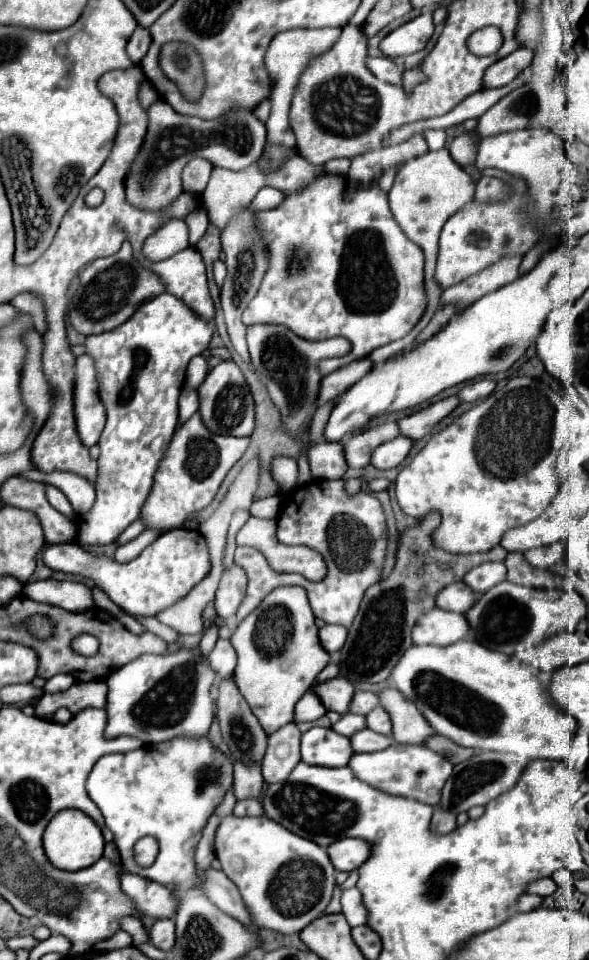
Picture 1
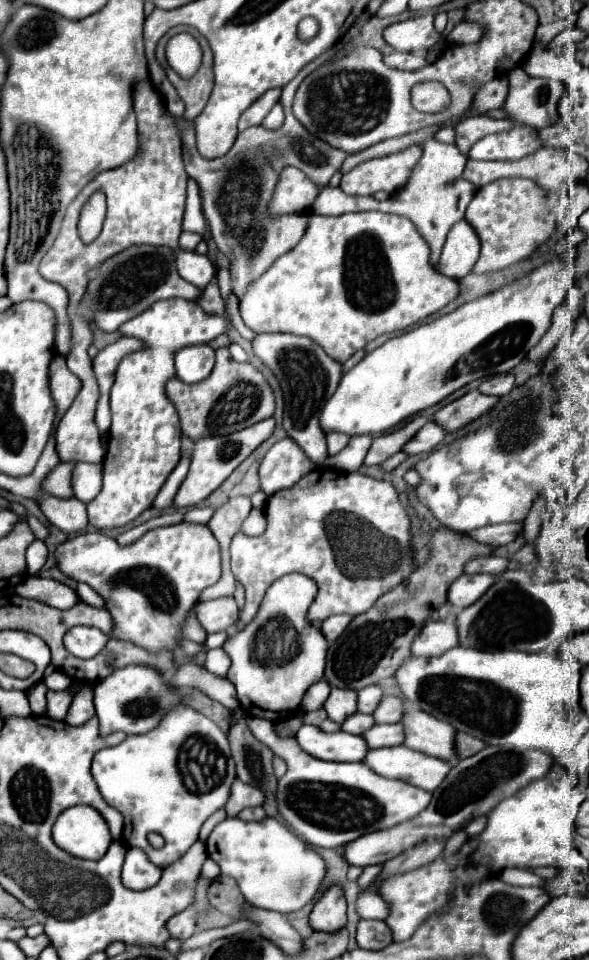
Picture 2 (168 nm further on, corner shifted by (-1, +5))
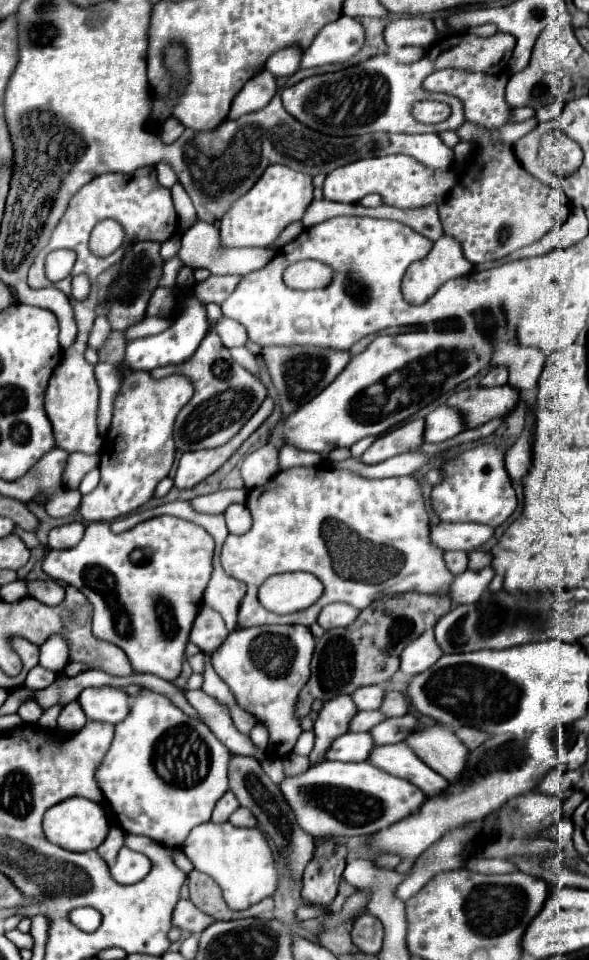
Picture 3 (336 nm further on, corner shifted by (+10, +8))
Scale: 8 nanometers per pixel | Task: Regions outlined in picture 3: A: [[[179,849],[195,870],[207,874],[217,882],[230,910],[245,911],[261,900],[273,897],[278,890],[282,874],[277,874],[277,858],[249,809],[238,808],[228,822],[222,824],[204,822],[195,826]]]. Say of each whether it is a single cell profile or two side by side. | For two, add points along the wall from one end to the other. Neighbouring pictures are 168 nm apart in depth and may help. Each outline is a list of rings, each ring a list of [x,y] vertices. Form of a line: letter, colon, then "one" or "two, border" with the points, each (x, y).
A: two, border (228, 821), (240, 827), (257, 827)

